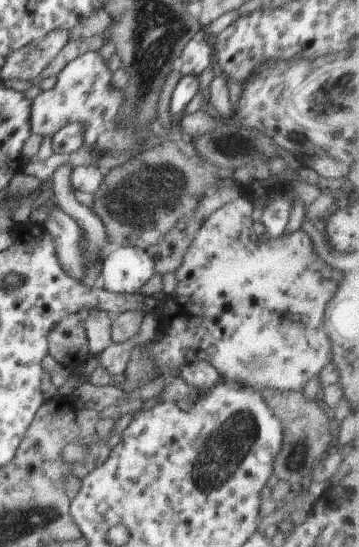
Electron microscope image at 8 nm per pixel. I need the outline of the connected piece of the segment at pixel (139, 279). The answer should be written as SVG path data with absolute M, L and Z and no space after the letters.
M122 245L101 264L100 284L113 293L136 293L156 273L153 258L145 249Z

